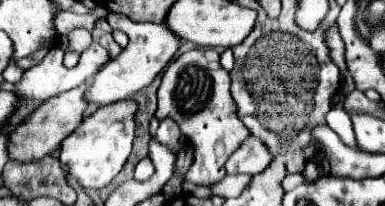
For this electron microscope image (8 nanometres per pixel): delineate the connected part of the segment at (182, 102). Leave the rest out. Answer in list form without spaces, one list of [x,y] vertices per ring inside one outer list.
[[[193,49],[173,61],[159,87],[157,119],[173,119],[181,133],[195,147],[195,161],[189,167],[185,181],[193,185],[215,185],[225,177],[227,157],[247,139],[251,131],[237,117],[237,107],[231,97],[231,77],[219,63],[215,49]]]

